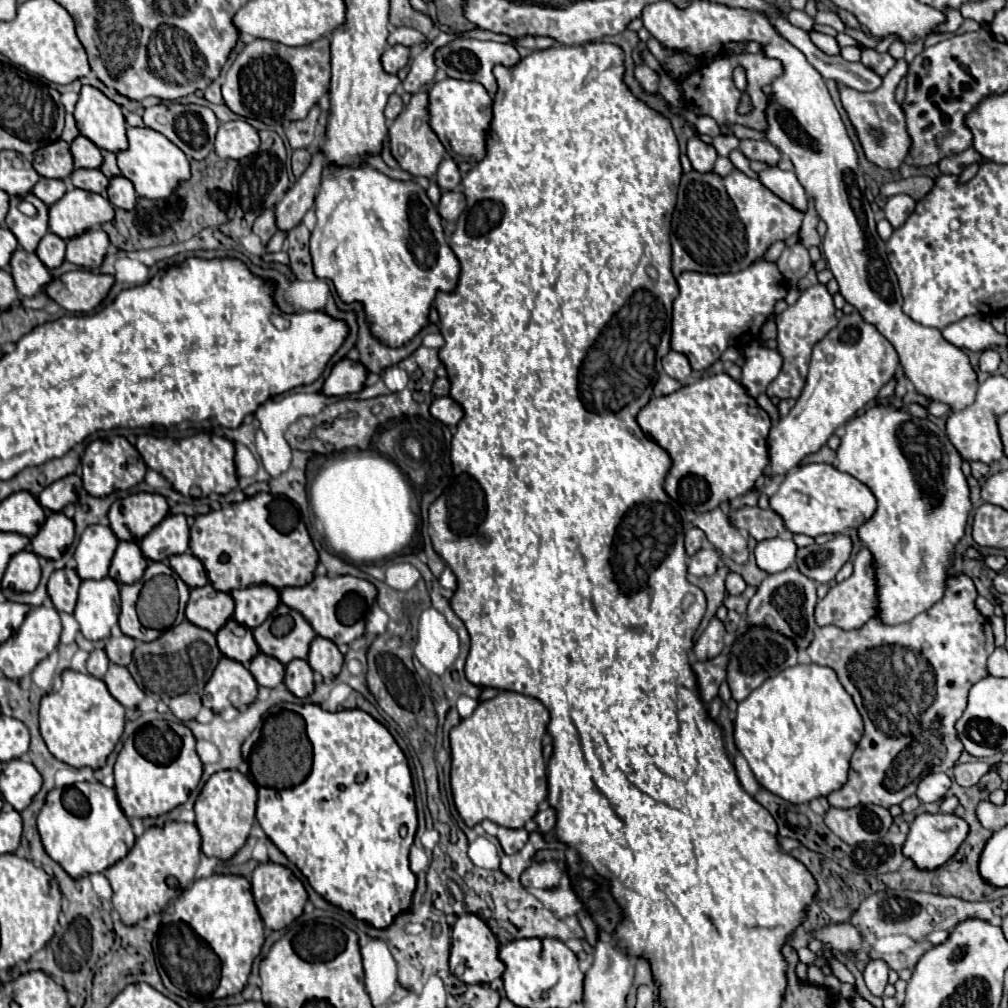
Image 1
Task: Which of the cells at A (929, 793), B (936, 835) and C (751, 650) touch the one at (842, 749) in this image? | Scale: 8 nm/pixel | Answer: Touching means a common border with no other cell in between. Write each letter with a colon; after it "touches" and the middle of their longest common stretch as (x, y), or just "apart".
A: apart
B: apart
C: touches (767, 679)

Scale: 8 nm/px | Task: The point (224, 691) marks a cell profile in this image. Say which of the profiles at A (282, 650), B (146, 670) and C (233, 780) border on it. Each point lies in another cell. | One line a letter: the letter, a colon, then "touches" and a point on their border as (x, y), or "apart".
A: apart
B: touches (212, 674)
C: apart

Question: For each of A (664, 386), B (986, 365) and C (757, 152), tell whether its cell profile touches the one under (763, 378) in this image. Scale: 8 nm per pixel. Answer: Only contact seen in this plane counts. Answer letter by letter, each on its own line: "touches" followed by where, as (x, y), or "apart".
A: apart
B: apart
C: apart

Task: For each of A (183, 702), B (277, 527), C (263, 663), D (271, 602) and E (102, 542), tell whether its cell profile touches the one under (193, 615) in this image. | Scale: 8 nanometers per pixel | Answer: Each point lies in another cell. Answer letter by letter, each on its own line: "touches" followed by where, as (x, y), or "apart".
A: apart
B: touches (217, 589)
C: apart
D: touches (234, 604)
E: apart

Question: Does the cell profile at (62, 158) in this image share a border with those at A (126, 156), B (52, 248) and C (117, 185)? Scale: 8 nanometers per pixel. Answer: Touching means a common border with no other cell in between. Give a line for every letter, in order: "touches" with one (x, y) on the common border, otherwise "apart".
A: apart
B: apart
C: apart

